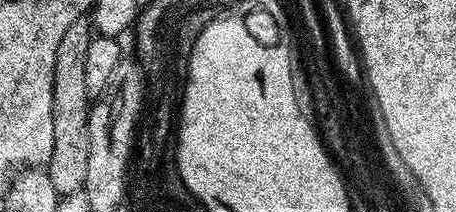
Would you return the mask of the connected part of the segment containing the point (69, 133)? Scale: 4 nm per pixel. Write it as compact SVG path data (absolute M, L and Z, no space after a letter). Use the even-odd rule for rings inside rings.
M87 16L74 19L58 42L58 59L54 59L54 151L46 166L46 174L57 195L78 193L86 183L86 166L90 159L88 111L90 94L86 87L86 51L94 36Z

